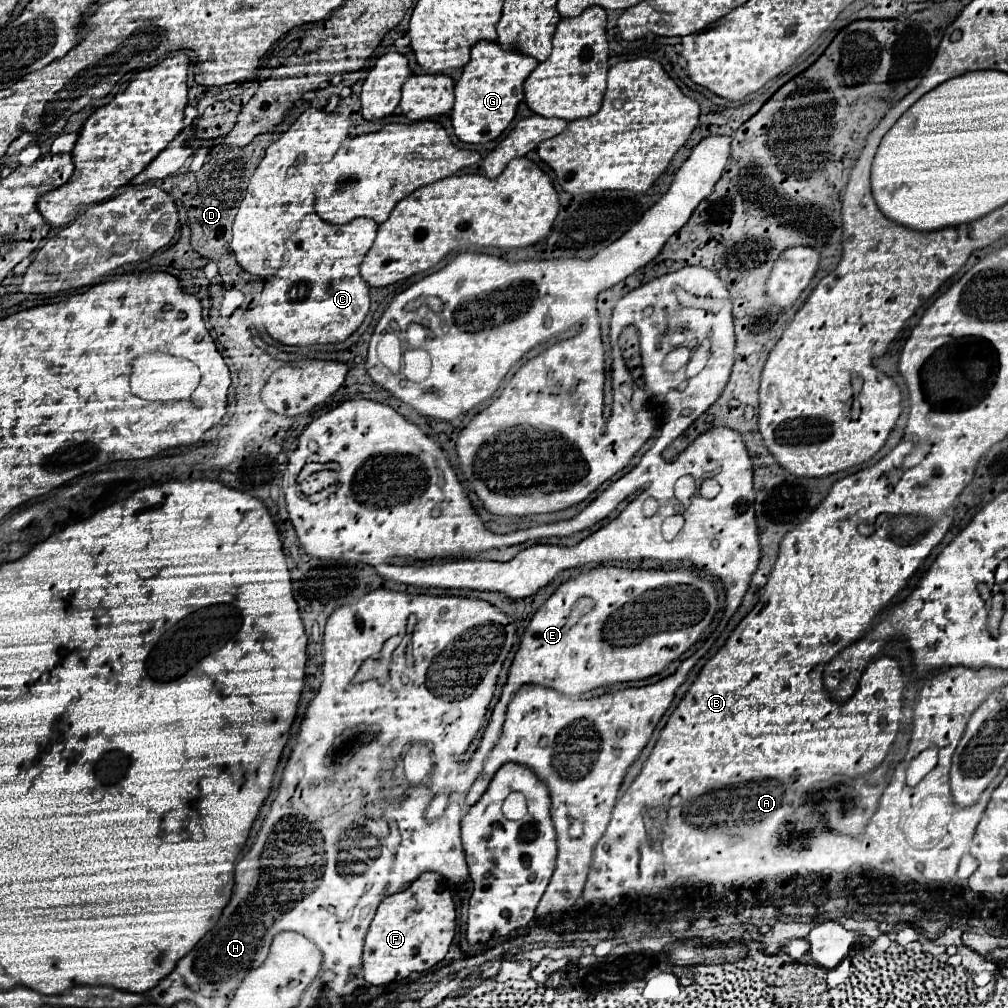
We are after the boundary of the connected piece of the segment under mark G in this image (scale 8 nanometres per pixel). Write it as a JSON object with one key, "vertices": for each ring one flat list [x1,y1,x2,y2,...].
{"vertices":[[476,43,470,51,470,63,456,83,456,103,450,113,456,137,464,143,494,141,514,119,516,107,524,99,524,81,536,65,534,57,508,53,498,43]]}

